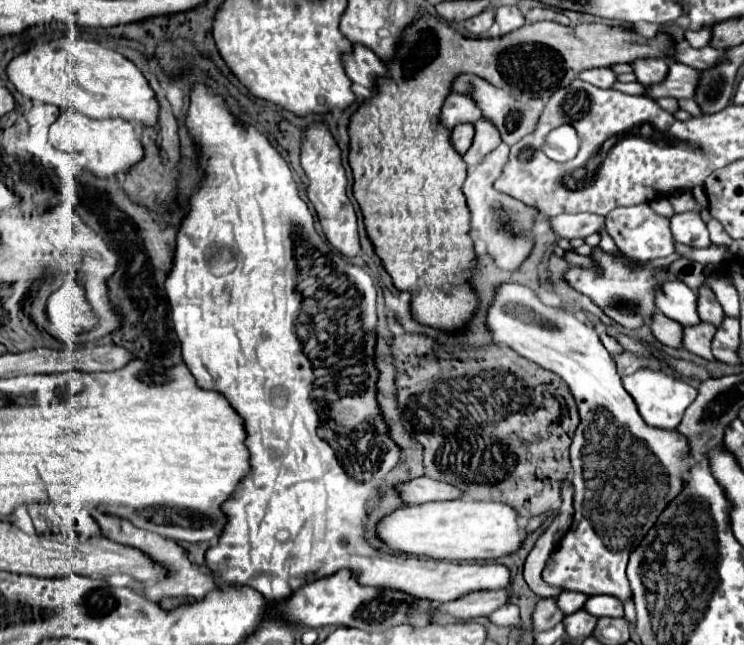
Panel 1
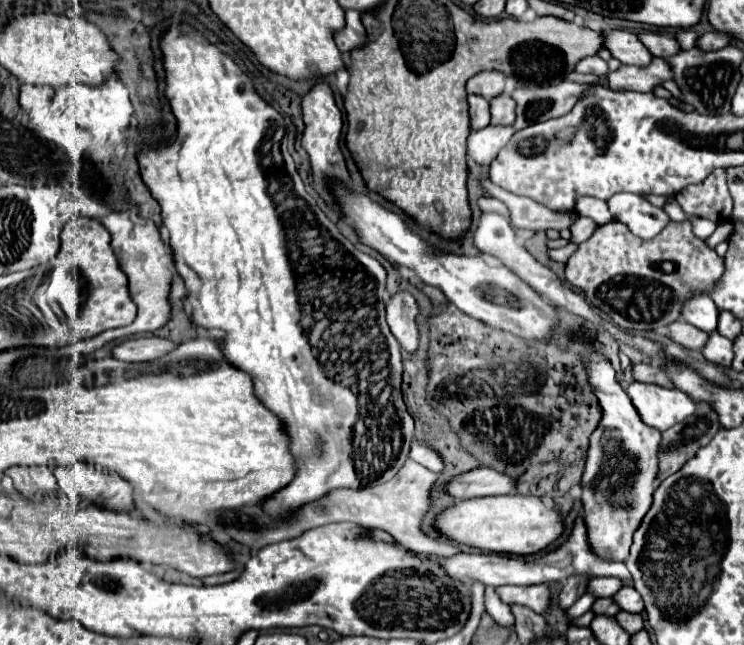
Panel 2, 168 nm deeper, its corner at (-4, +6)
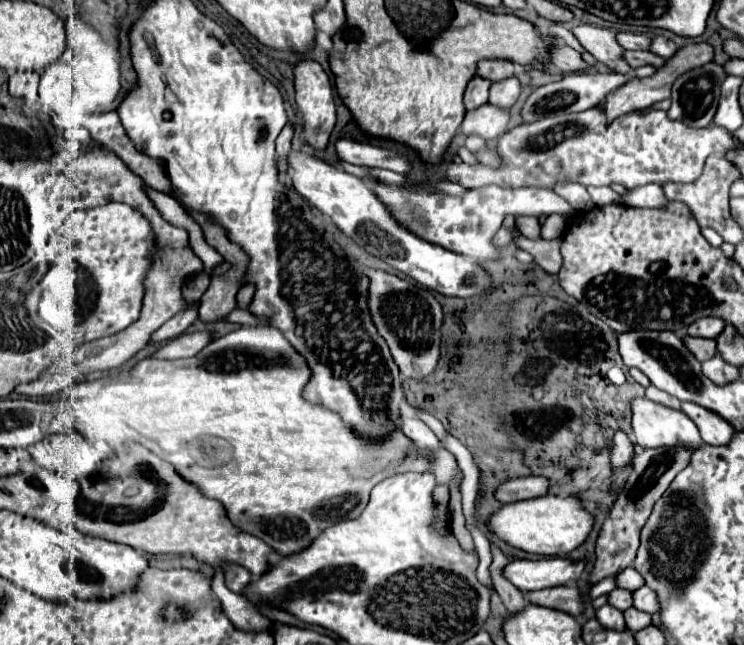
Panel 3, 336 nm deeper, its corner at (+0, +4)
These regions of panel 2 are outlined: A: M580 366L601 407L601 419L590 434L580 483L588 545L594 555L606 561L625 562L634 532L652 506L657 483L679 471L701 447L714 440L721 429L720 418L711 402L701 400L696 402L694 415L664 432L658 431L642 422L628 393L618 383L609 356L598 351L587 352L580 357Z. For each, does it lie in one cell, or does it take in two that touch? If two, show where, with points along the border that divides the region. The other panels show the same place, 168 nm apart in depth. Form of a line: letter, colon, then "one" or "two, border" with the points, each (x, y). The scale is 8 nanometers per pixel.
A: two, border (662, 432), (658, 450), (657, 482)

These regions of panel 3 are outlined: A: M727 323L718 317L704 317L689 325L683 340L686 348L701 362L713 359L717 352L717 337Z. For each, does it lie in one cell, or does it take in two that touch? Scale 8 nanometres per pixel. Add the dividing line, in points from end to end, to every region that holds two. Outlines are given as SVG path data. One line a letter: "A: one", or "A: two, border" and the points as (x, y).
A: two, border (686, 335), (700, 337), (714, 339)

